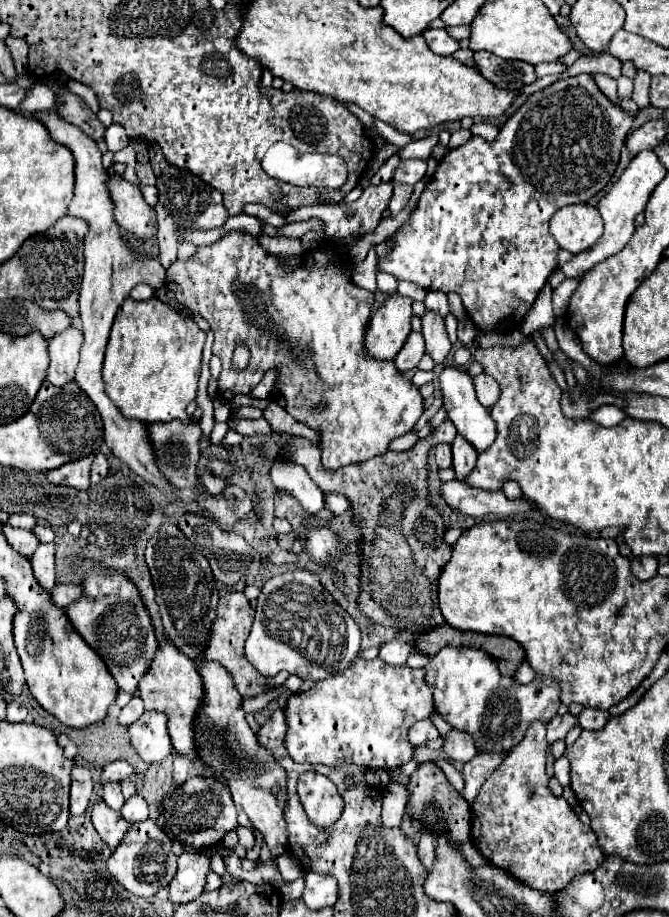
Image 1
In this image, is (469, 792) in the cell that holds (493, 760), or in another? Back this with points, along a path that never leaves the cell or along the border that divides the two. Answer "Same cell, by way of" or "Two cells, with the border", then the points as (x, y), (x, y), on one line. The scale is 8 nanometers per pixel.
Same cell, by way of (480, 775)

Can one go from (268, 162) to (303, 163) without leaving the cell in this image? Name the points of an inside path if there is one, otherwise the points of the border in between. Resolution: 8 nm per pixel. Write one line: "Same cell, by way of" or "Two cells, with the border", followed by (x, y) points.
Same cell, by way of (285, 163)

